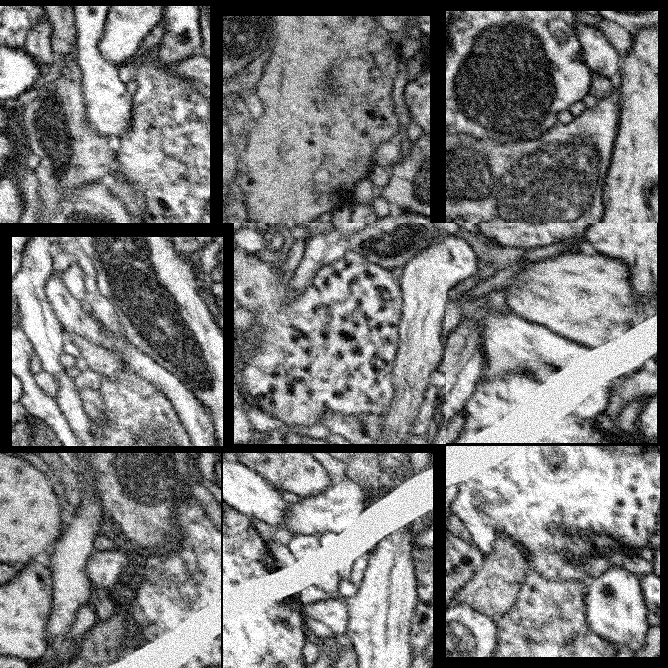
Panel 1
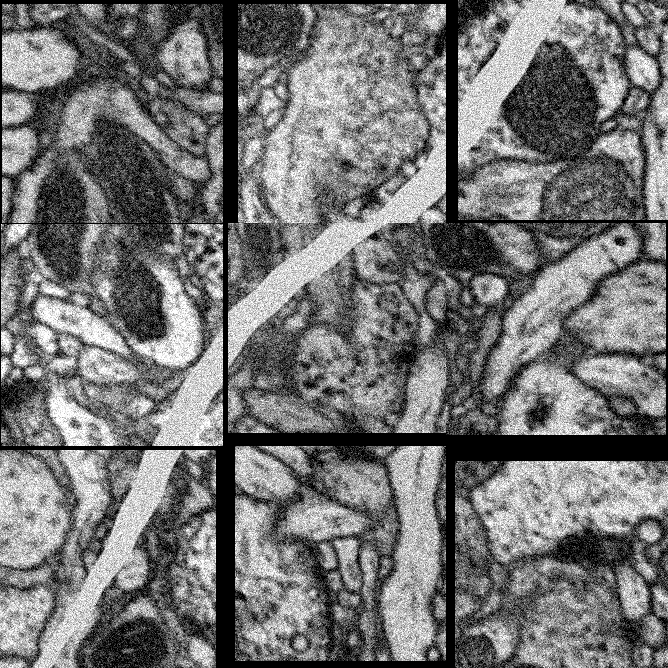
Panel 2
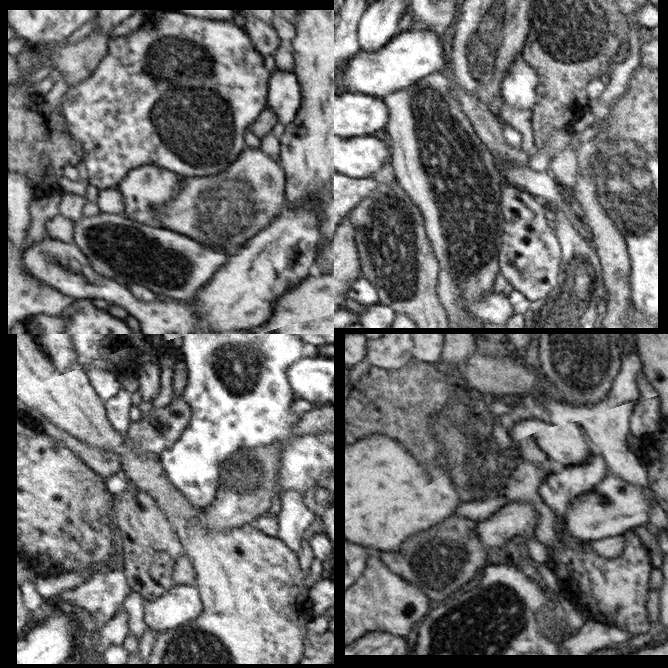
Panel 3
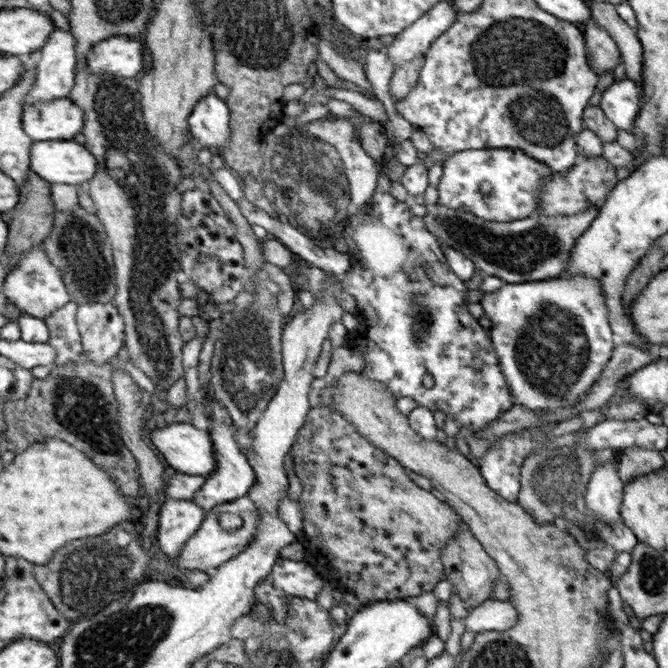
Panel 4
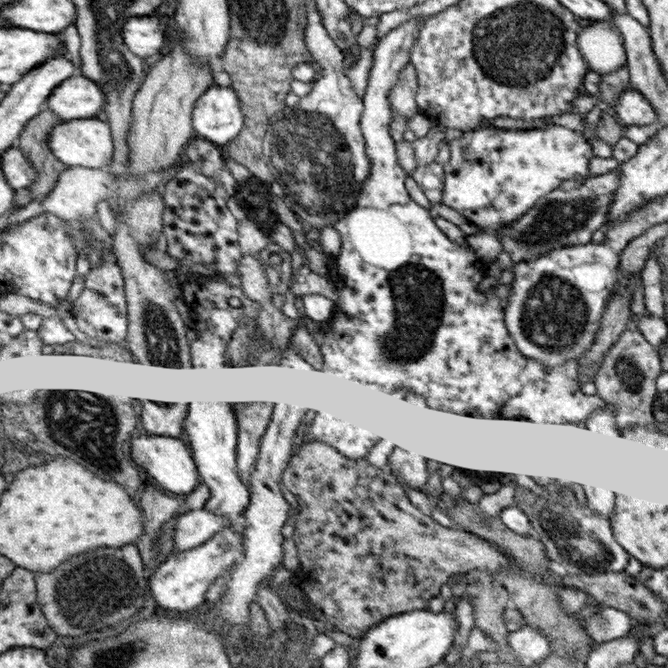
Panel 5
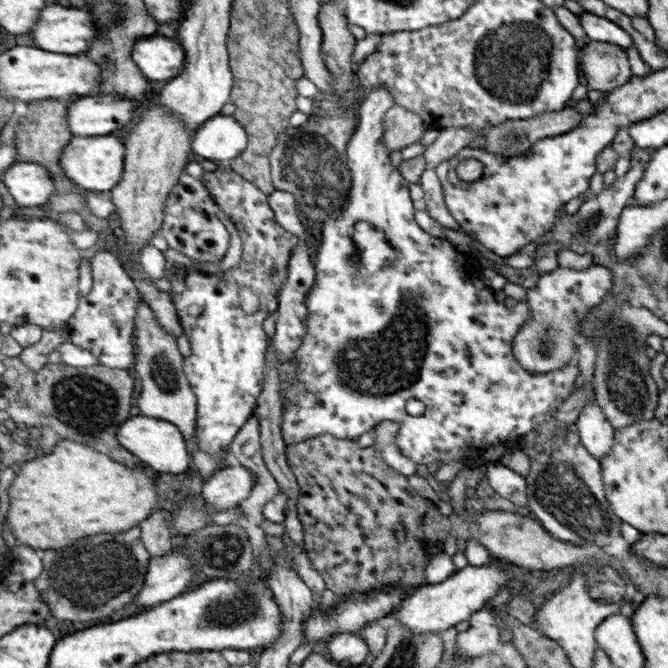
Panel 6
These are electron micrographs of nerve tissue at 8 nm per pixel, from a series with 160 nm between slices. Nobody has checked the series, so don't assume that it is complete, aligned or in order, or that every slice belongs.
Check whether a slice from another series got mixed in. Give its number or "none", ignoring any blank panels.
none

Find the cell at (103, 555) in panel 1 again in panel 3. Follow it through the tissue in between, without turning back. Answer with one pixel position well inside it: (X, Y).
(520, 518)

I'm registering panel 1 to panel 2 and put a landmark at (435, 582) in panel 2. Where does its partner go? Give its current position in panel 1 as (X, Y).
(410, 603)

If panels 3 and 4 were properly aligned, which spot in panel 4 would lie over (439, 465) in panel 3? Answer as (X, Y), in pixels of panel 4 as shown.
(104, 475)

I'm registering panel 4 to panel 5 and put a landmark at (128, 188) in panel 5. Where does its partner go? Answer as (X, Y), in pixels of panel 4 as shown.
(126, 205)

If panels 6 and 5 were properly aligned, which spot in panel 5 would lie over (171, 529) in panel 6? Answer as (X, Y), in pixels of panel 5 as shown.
(169, 548)

